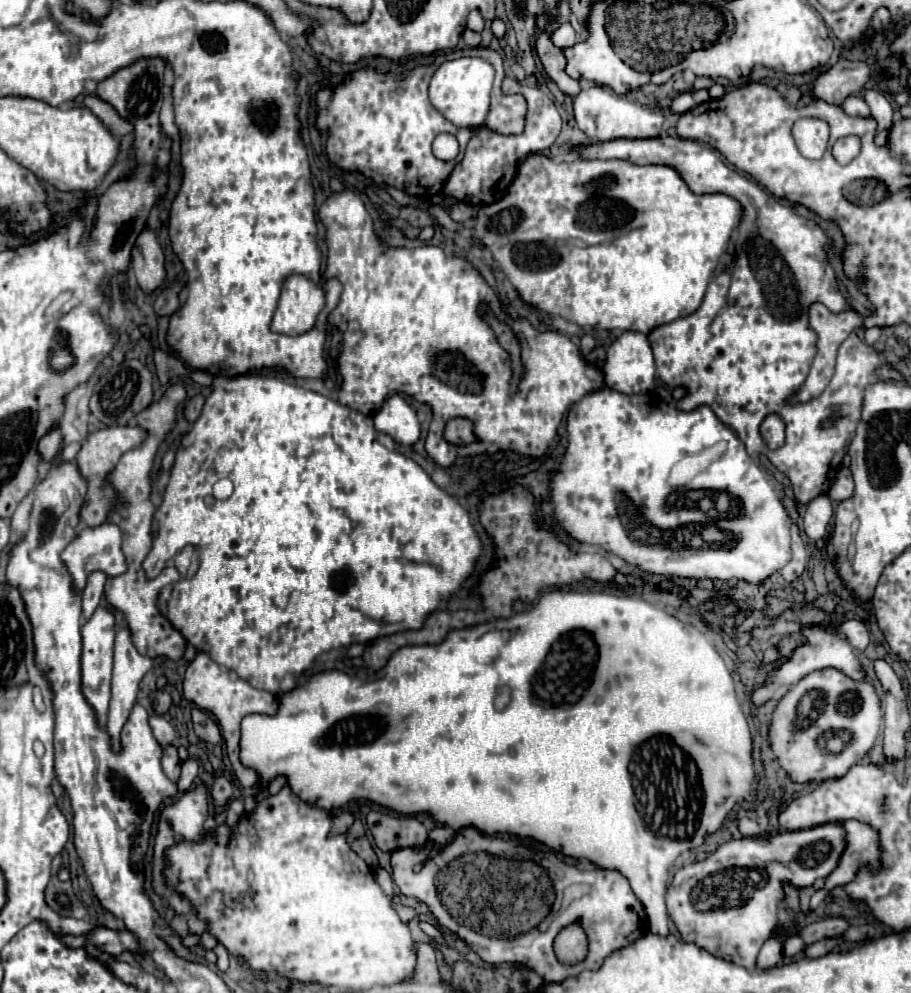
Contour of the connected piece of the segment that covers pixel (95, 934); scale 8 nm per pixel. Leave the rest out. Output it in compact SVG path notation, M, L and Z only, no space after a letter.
M96 926L88 934L80 936L62 936L62 942L70 948L82 948L88 952L90 958L98 958L100 954L118 956L122 950L138 952L138 942L130 932L114 932L106 926Z

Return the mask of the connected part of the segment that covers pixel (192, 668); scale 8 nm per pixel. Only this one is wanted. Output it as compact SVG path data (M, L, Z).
M200 652L192 664L188 666L186 670L186 676L184 676L184 696L192 702L196 702L198 708L204 708L204 710L210 710L214 712L216 720L220 722L222 730L224 730L224 740L226 740L226 752L228 752L228 758L232 762L232 768L236 772L236 778L240 780L240 784L244 788L252 788L252 786L258 786L260 778L258 774L252 770L252 768L246 768L242 766L240 762L240 722L244 716L248 714L266 714L266 716L274 716L278 712L278 698L272 696L270 692L264 692L264 690L256 690L254 686L250 686L248 682L244 680L234 680L230 678L230 670L226 670L224 666L216 664L208 654Z

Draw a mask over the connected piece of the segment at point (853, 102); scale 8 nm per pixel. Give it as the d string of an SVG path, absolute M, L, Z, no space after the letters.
M848 96L848 98L844 100L842 108L844 108L844 112L850 114L850 116L858 116L858 118L868 118L868 116L870 116L870 110L868 110L864 98L860 98L860 96Z

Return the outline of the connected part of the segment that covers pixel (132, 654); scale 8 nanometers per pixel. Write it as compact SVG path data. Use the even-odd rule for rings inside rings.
M126 628L118 630L116 634L116 646L114 646L114 670L112 670L112 700L110 700L110 712L108 712L108 724L106 730L112 738L112 750L120 750L120 730L124 728L124 722L128 720L128 714L132 712L138 696L138 684L142 676L152 668L152 658L140 656L130 640L130 632Z

